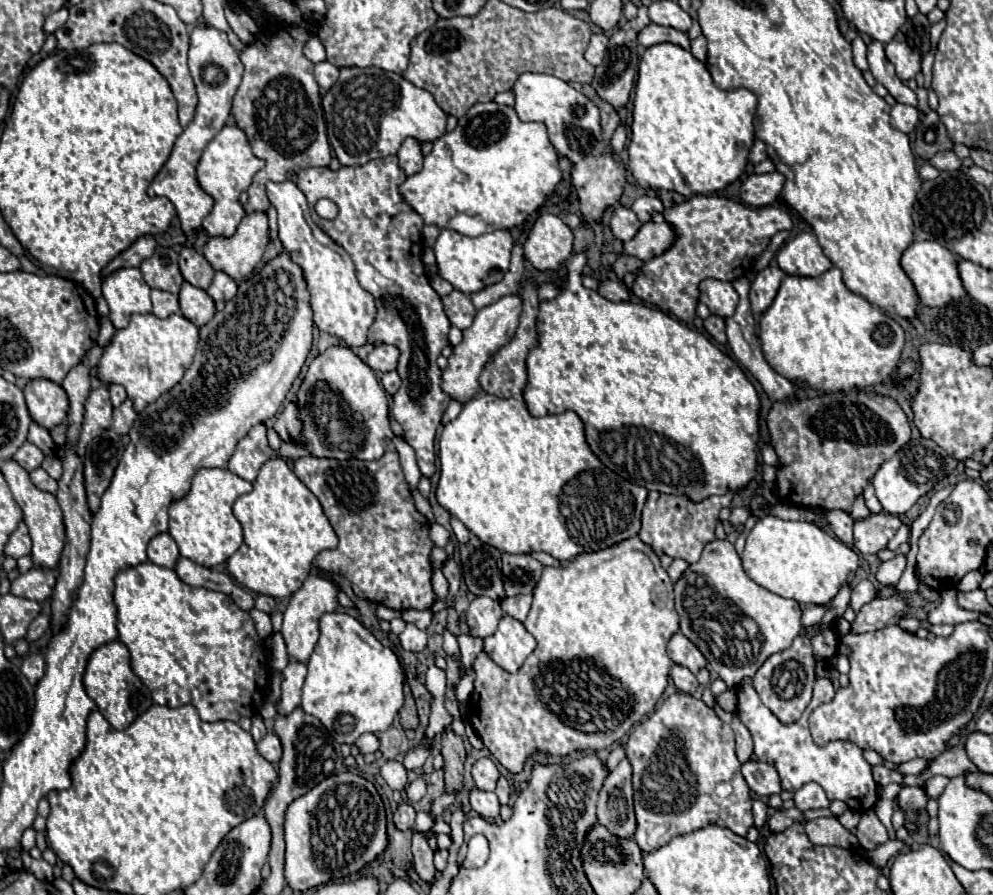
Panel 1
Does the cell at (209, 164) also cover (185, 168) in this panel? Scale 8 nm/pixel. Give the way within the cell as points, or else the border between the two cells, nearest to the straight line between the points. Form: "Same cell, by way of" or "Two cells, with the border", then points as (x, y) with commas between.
Two cells, with the border (194, 237), (202, 230), (203, 220), (211, 213), (214, 206), (213, 197), (209, 196), (201, 188), (197, 180), (197, 166), (207, 144), (226, 126)

